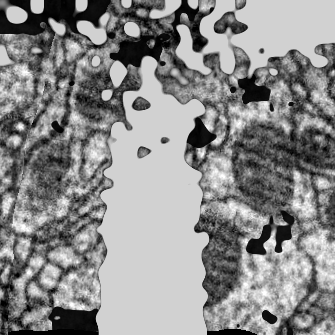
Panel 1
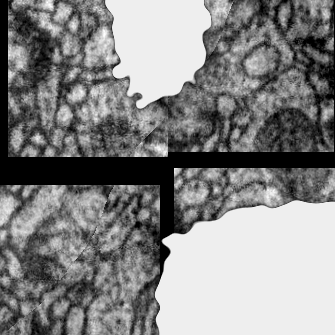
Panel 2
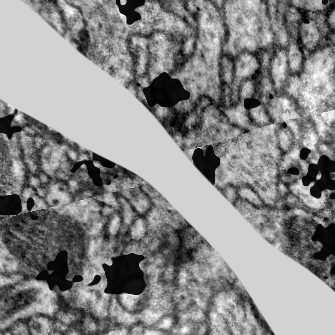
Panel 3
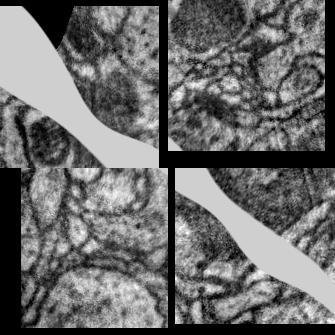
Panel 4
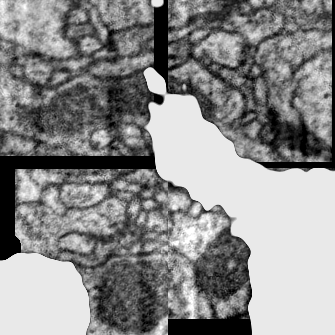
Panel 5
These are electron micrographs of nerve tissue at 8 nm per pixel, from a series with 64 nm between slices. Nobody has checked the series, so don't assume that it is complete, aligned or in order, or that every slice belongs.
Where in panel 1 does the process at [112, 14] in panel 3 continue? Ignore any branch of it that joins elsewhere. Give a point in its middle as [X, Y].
[81, 304]

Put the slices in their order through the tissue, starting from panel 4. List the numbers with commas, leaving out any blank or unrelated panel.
4, 5, 1, 2, 3

